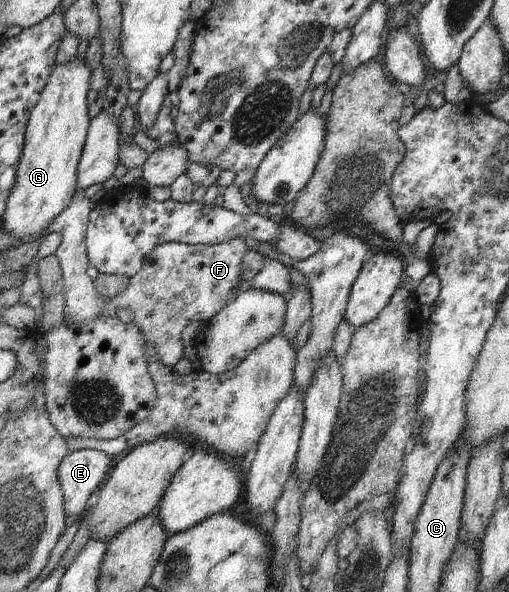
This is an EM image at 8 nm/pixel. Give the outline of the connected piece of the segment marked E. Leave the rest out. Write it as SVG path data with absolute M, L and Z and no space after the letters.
M80 449L77 451L69 452L61 460L58 465L58 482L60 483L63 499L64 510L67 516L83 516L88 502L88 498L92 496L94 490L101 487L110 470L110 461L112 457L107 455L104 451L97 451L96 449Z

